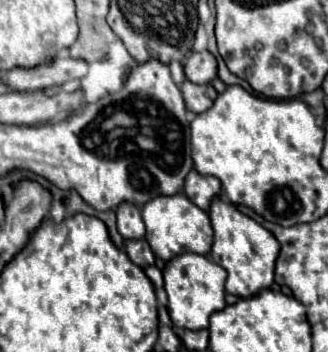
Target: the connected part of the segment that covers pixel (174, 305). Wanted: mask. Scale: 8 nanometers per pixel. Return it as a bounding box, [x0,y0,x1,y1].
[164,254,226,330]

